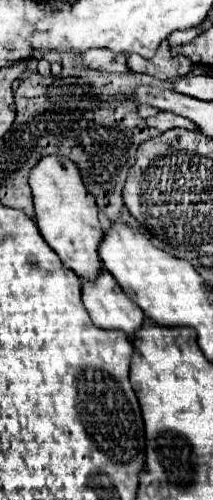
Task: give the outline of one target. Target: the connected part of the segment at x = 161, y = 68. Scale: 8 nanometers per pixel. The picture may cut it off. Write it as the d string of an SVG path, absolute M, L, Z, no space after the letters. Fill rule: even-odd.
M163 41L157 49L157 55L153 59L143 59L139 55L129 55L127 65L133 73L147 73L163 81L175 81L179 77L185 77L191 73L193 63L185 55L173 55L169 49L169 43Z

